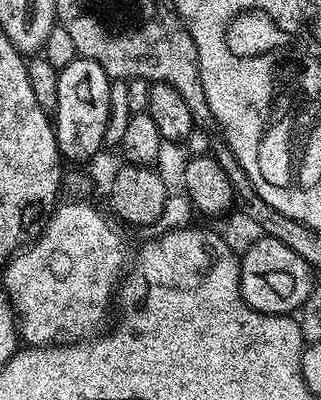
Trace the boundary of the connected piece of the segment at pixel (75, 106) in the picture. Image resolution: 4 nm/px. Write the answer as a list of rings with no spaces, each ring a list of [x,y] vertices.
[[[77,56],[56,76],[54,129],[61,155],[72,164],[84,164],[105,145],[106,124],[110,112],[110,79],[94,60]]]

